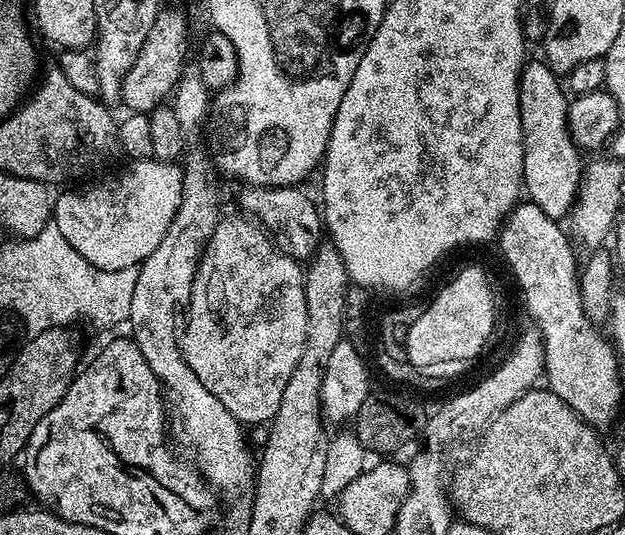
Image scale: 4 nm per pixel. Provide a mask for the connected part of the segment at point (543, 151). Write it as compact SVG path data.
M541 59L533 60L522 69L518 91L524 146L524 192L529 203L540 206L548 218L561 221L569 217L578 203L584 171L583 153L570 137L570 100L563 81Z

